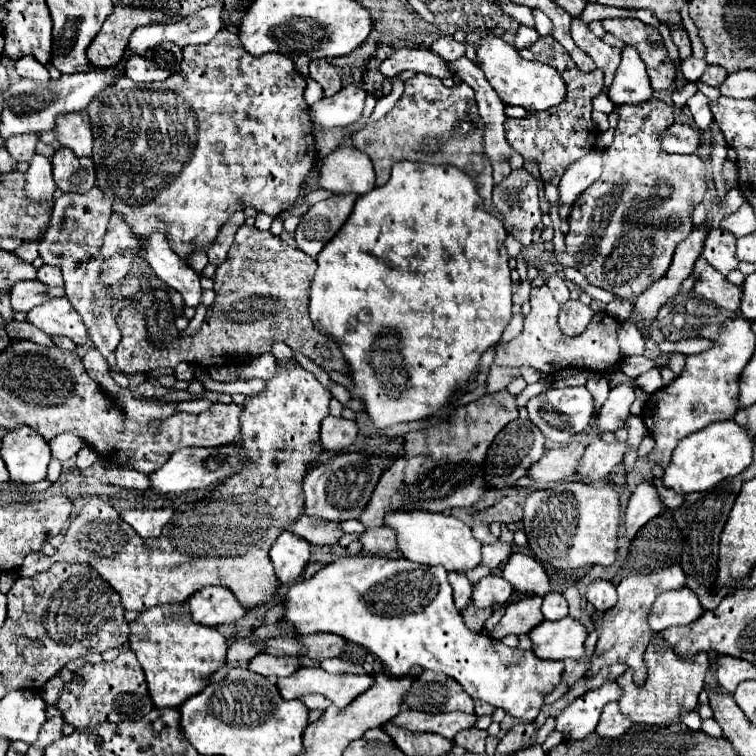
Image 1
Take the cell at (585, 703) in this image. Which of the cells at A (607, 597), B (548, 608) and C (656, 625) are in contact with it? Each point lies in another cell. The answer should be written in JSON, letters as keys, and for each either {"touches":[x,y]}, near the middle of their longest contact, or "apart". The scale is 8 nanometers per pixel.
{"A":"apart","B":"apart","C":"apart"}

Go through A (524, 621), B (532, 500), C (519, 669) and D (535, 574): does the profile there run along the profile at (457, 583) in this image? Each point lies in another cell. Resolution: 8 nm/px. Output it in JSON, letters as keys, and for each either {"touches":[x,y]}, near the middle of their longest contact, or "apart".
{"A":"apart","B":"apart","C":{"touches":[451,593]},"D":"apart"}

